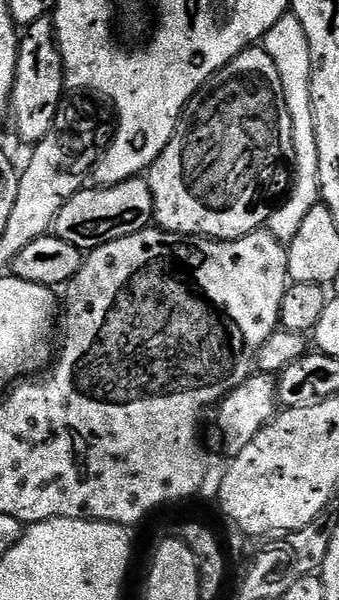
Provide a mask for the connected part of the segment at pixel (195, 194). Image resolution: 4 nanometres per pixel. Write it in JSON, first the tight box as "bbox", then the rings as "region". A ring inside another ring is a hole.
{"bbox":[148,46,294,240],"region":[[[261,46],[246,48],[232,62],[224,65],[214,77],[202,87],[202,91],[190,99],[190,104],[182,119],[179,120],[168,146],[156,158],[148,169],[148,179],[152,198],[154,199],[153,223],[165,232],[175,232],[181,236],[201,236],[207,240],[239,240],[241,236],[247,236],[259,231],[269,221],[270,213],[276,205],[289,193],[294,176],[294,143],[292,142],[292,118],[288,114],[288,106],[284,106],[284,90],[280,86],[280,74],[276,74],[276,62],[268,58],[266,49]]]}

